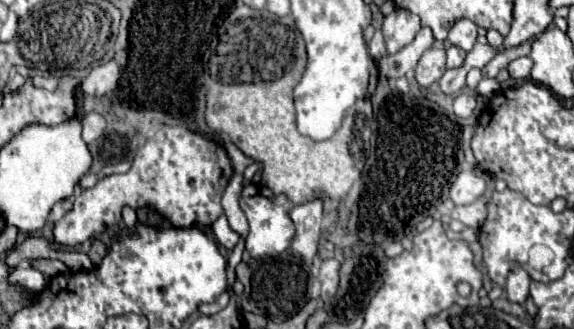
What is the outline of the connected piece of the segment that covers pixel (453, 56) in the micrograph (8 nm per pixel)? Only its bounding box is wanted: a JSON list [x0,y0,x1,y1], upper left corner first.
[446,47,466,69]

